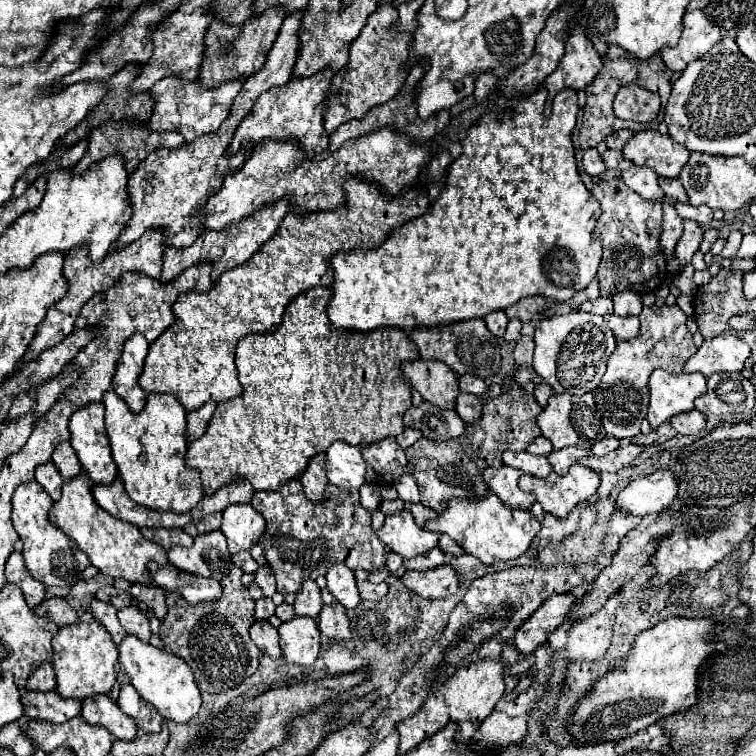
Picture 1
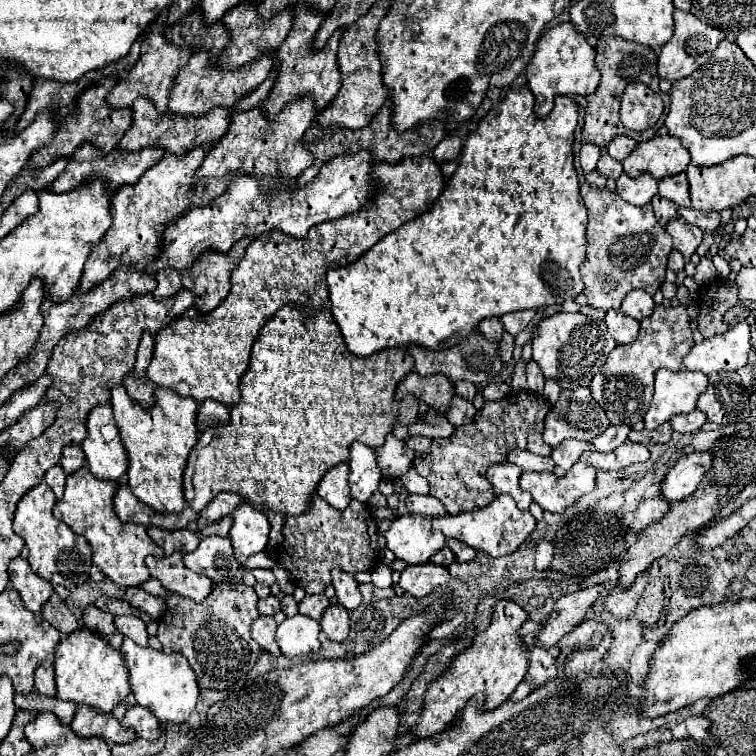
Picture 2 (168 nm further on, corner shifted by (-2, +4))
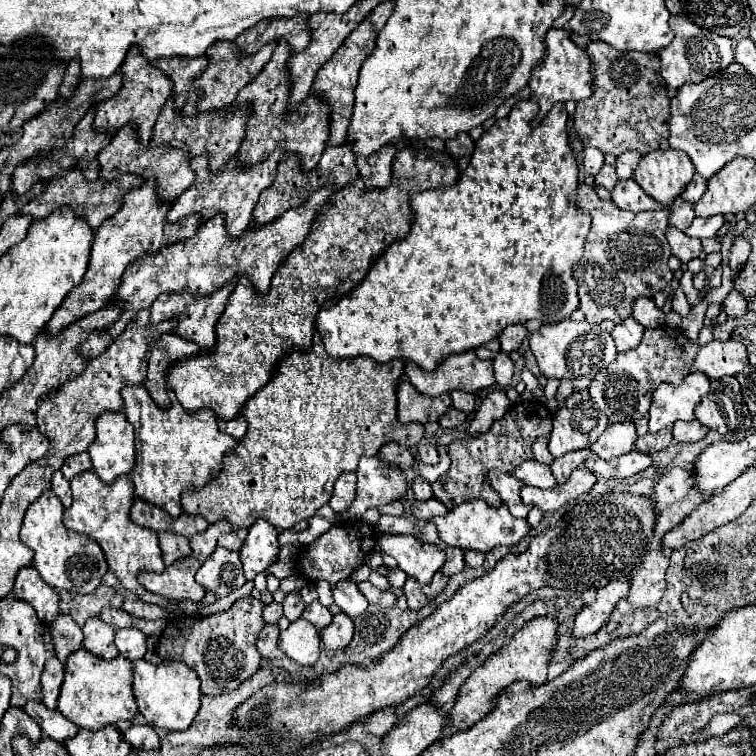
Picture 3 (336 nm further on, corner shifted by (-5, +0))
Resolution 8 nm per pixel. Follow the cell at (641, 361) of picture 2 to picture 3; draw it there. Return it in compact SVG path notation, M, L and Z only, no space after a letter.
M662 325L656 329L646 329L636 349L618 353L614 363L600 369L600 373L594 377L592 385L588 387L588 393L592 395L592 399L596 401L600 411L608 417L610 423L638 421L640 417L648 415L652 393L660 383L668 381L676 385L690 373L690 365L696 353L698 353L696 341L688 339L686 333L678 327Z

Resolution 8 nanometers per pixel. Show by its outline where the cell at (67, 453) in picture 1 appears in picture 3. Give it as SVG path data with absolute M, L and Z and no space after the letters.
M80 453L80 455L72 455L72 457L68 457L68 459L64 461L64 465L62 465L60 471L64 473L66 479L72 479L72 477L76 477L76 475L88 471L88 469L92 469L92 465L90 465L90 457L88 457L88 453Z

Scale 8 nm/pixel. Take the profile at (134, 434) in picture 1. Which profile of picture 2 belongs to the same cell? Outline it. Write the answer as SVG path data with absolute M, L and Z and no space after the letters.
M123 385L111 389L111 407L115 423L119 427L121 441L129 455L129 487L147 505L165 511L181 511L187 507L183 497L183 471L187 465L189 451L197 443L197 409L199 403L189 397L181 397L173 389L157 387L155 405L151 409L141 407L133 401Z

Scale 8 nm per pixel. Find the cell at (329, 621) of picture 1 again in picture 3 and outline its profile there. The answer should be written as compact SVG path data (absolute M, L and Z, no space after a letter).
M338 613L338 615L334 615L332 623L326 629L322 629L320 635L322 635L324 647L336 651L336 649L348 647L348 643L352 641L352 633L354 633L352 619L344 613Z

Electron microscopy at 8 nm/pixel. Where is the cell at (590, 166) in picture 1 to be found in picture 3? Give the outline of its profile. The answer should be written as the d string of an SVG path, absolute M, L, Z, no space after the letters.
M584 149L584 173L586 175L596 175L600 167L604 165L604 155L600 149Z

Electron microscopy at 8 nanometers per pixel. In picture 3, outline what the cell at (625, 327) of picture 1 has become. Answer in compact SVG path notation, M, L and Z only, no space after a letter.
M628 317L624 319L622 323L618 323L614 329L612 329L612 339L616 343L616 349L618 351L630 351L630 349L636 349L640 345L640 339L644 335L644 327Z

